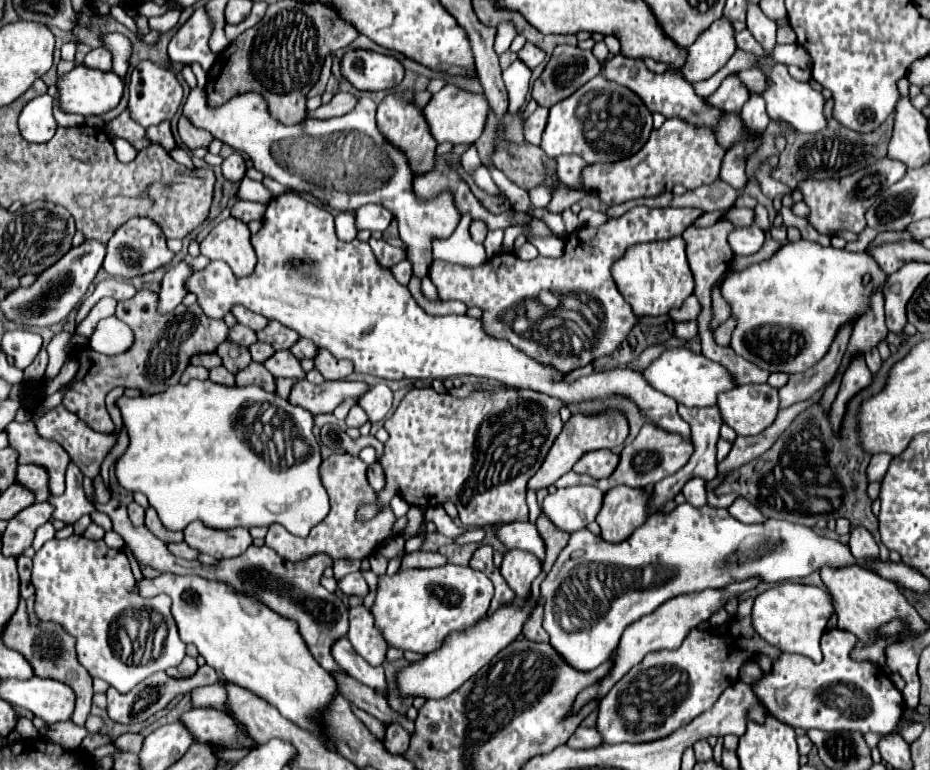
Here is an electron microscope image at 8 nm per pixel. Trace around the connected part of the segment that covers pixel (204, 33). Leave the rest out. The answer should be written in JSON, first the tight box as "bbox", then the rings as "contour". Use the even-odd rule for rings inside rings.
{"bbox":[168,6,216,72],"contour":[[[204,6],[196,8],[190,20],[174,34],[168,44],[168,56],[172,62],[192,64],[198,62],[206,72],[212,68],[216,54],[208,48],[208,40],[212,36],[212,18]]]}

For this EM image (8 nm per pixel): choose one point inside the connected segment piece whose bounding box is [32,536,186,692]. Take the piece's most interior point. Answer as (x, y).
(83, 585)

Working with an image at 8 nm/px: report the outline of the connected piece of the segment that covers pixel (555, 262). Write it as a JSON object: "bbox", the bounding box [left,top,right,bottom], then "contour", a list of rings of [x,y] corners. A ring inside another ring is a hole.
{"bbox":[430,206,702,372],"contour":[[[638,206],[638,208],[632,208],[628,214],[624,214],[624,216],[620,216],[620,218],[610,218],[604,226],[600,226],[600,228],[588,228],[588,226],[582,226],[580,230],[576,230],[574,234],[570,234],[568,238],[566,238],[566,246],[564,246],[564,254],[562,254],[562,258],[544,258],[544,256],[538,256],[538,258],[534,258],[534,260],[520,260],[520,258],[516,258],[514,254],[498,254],[498,256],[494,256],[494,258],[490,258],[488,262],[484,262],[482,266],[478,266],[478,268],[466,268],[466,266],[458,266],[458,264],[450,264],[450,262],[442,262],[442,260],[436,260],[436,262],[432,262],[432,266],[430,266],[430,278],[432,278],[432,282],[436,284],[436,288],[438,288],[438,294],[440,294],[440,300],[462,300],[466,306],[480,306],[482,310],[484,310],[484,314],[482,314],[482,322],[484,322],[484,328],[486,328],[486,332],[488,334],[492,334],[492,336],[496,336],[496,338],[506,338],[508,342],[512,342],[516,348],[520,348],[520,350],[524,350],[528,356],[532,356],[532,358],[536,358],[538,362],[542,362],[542,364],[550,364],[550,366],[554,366],[554,368],[558,368],[560,372],[572,372],[574,368],[580,368],[580,366],[586,366],[588,362],[594,362],[596,358],[600,358],[600,356],[604,356],[604,354],[610,354],[626,336],[628,336],[628,332],[632,330],[632,326],[636,324],[636,316],[634,316],[634,312],[630,310],[630,304],[626,304],[626,300],[622,298],[622,294],[618,292],[618,286],[614,286],[614,278],[612,278],[612,274],[610,274],[610,266],[618,260],[618,258],[622,258],[624,254],[626,254],[626,250],[630,248],[630,246],[634,246],[634,244],[640,244],[640,242],[652,242],[652,240],[668,240],[668,238],[674,238],[674,236],[680,236],[684,230],[686,230],[686,226],[690,226],[698,216],[700,216],[702,212],[700,210],[696,210],[696,208],[646,208],[646,206]],[[544,292],[550,292],[550,294],[562,294],[562,292],[572,292],[572,294],[562,294],[562,300],[558,302],[558,304],[540,304],[540,300],[542,300],[542,296],[544,296]],[[506,314],[508,314],[508,320],[512,322],[512,326],[510,324],[506,324],[504,320],[506,320]],[[540,332],[542,332],[542,338],[546,340],[546,336],[552,340],[552,342],[542,342],[542,340],[536,340],[538,336],[540,336]]]}

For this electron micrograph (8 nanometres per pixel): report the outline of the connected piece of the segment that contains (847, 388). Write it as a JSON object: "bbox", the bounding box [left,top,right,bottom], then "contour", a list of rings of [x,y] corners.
{"bbox":[832,354,870,430],"contour":[[[854,354],[854,358],[850,358],[846,370],[844,370],[844,376],[842,376],[842,386],[838,390],[838,396],[836,400],[832,402],[832,426],[834,430],[838,430],[840,422],[842,422],[842,416],[844,416],[844,408],[846,408],[846,402],[862,388],[866,388],[870,384],[870,370],[864,362],[864,354]]]}

